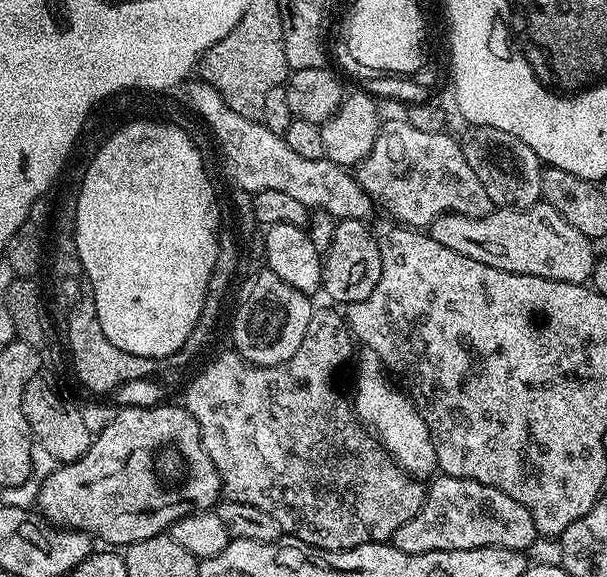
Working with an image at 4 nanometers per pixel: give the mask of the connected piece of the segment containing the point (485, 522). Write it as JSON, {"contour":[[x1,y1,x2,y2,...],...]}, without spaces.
{"contour":[[437,476,433,480,433,483,428,483,419,512,415,512,407,524,393,533,391,544,399,548,399,552,422,554,488,546,525,552,533,541,538,541,539,535,535,520,531,520,531,512,527,512,519,500,511,500,507,492,499,492,499,488,479,484,470,478]]}

